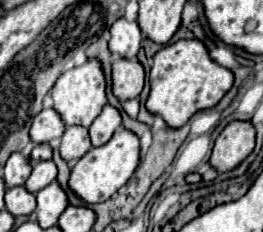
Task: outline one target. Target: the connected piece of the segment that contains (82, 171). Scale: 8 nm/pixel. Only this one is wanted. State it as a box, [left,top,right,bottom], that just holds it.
[68,128,140,204]

